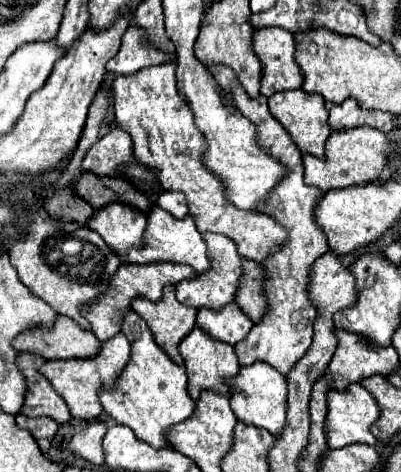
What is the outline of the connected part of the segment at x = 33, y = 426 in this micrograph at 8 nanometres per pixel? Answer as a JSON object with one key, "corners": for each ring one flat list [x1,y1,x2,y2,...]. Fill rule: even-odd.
{"corners":[[16,415,16,423,24,429,28,429,32,433,32,437,36,439,38,447,42,453,48,453,50,449,50,441,52,437,56,435,56,429,58,429,58,423,52,421,50,417,34,417,34,419,28,419,24,415]]}

